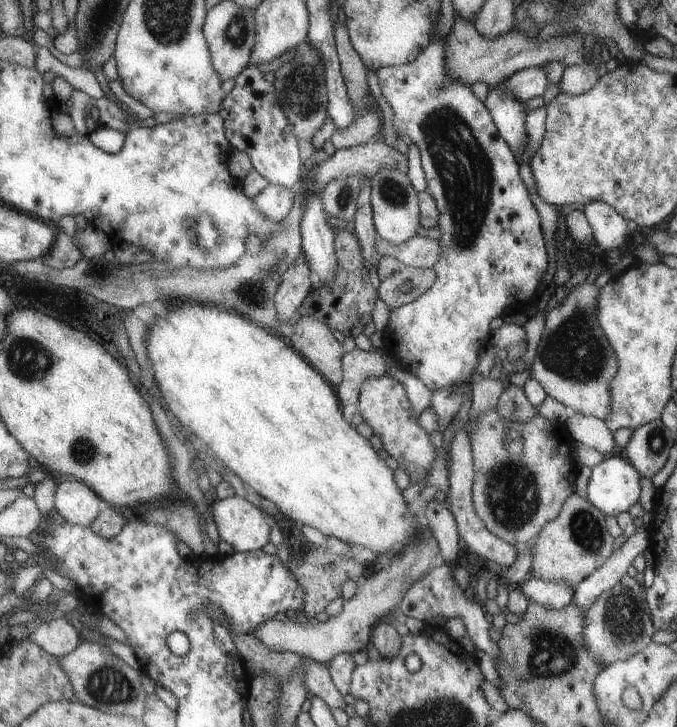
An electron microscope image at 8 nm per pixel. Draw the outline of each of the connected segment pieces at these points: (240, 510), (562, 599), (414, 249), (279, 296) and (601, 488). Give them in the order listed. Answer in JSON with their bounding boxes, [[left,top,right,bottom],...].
[[210,494,270,552],[518,576,574,609],[377,234,442,269],[275,253,313,323],[587,452,641,517]]

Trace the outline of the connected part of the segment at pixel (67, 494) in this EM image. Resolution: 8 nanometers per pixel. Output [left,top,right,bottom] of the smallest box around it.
[56,479,102,527]

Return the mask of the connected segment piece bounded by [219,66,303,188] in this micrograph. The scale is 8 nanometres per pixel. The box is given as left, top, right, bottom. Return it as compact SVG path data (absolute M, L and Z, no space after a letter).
M246 67L240 75L234 78L232 91L225 95L220 107L220 114L225 117L226 136L236 149L247 152L253 162L253 167L270 183L280 184L285 187L295 188L303 176L303 160L298 153L297 136L293 131L291 122L278 104L277 94L273 82L269 82L258 67Z

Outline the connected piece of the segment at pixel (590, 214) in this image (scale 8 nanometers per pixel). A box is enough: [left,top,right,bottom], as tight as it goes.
[584,200,627,250]

